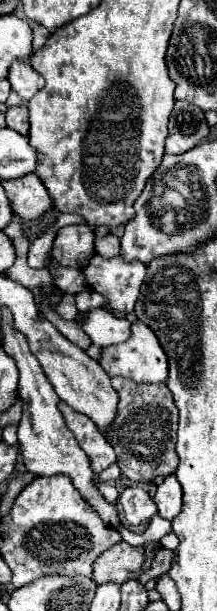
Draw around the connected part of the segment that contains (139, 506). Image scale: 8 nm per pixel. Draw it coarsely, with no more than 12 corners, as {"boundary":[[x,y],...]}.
{"boundary":[[127,487],[119,505],[129,525],[147,523],[157,505],[141,487]]}

